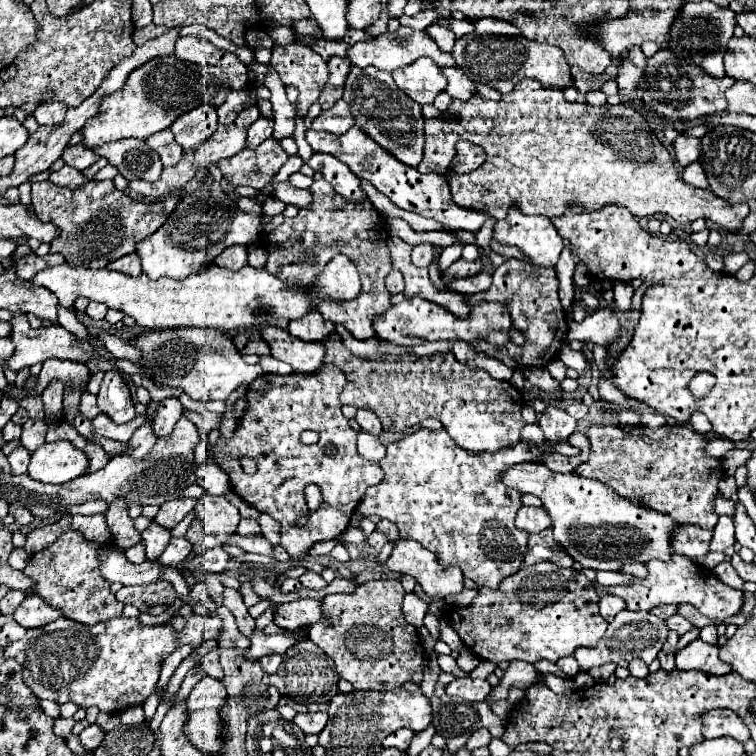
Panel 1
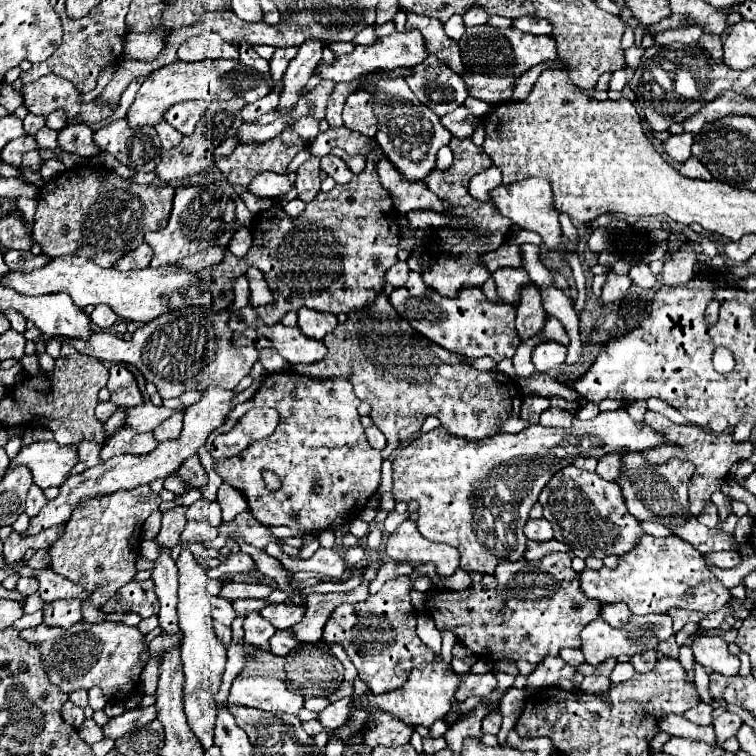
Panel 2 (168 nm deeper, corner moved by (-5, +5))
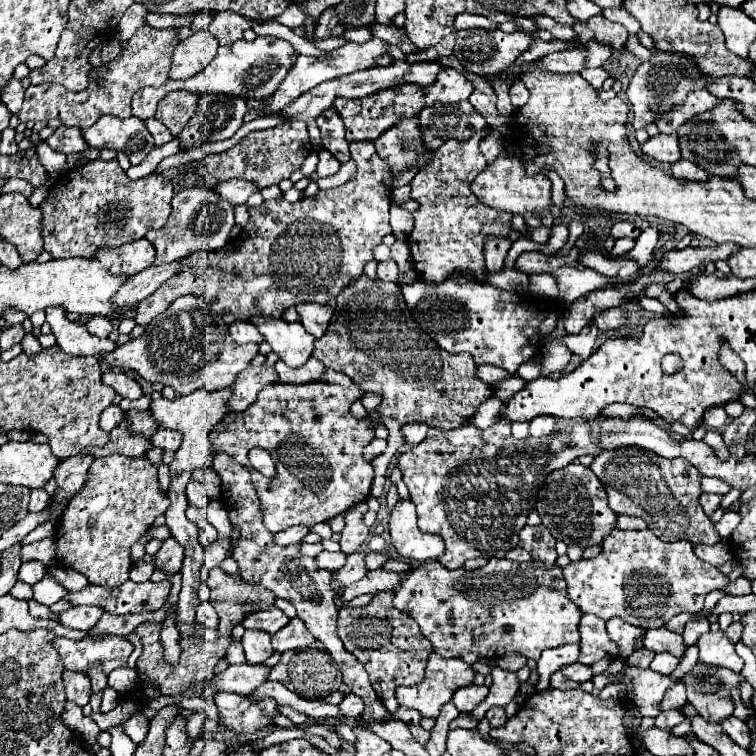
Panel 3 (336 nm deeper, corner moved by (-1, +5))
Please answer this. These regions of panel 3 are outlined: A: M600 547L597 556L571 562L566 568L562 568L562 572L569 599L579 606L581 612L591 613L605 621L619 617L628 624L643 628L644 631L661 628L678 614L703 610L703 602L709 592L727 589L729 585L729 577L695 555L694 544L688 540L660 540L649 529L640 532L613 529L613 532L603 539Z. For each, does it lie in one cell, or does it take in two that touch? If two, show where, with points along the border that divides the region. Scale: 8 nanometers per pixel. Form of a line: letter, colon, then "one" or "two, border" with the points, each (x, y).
A: one

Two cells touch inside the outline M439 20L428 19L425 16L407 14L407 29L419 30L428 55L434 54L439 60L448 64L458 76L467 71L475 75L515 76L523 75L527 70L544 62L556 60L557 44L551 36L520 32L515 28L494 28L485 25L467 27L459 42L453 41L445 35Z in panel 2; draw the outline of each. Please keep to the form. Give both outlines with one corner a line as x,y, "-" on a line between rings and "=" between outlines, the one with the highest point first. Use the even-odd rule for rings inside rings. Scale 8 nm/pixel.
407,14
407,29
419,30
428,55
434,54
439,60
448,64
458,76
464,75
466,70
462,64
458,42
445,35
442,23
439,20
428,19
425,16
=
485,25
467,27
458,42
462,64
475,75
515,76
523,75
527,70
544,62
556,60
557,44
551,36
520,32
515,28
494,28

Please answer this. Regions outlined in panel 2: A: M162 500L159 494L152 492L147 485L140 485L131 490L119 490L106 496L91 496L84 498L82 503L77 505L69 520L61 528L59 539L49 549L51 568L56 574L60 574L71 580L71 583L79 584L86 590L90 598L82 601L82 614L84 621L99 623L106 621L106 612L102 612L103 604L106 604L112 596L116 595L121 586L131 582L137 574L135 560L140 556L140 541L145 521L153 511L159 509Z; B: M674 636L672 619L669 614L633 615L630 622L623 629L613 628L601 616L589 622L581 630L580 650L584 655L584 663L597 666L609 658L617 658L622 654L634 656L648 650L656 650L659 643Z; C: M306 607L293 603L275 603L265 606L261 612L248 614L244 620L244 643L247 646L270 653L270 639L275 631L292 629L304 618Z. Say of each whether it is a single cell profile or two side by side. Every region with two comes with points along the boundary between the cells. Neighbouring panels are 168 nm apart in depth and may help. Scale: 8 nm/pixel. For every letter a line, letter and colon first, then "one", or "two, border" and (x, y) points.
A: one
B: one
C: two, border (258, 612), (267, 621), (276, 630)

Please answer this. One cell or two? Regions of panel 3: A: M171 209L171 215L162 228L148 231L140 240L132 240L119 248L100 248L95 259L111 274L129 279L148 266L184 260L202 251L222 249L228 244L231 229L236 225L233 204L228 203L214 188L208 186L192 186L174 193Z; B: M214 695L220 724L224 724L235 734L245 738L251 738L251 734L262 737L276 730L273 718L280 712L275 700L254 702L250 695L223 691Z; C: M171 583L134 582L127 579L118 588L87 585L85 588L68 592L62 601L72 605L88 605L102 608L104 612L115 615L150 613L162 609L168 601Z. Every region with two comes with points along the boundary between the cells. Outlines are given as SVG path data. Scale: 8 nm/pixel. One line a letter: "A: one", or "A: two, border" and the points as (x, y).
A: two, border (144, 236), (154, 248), (154, 264)
B: one
C: one

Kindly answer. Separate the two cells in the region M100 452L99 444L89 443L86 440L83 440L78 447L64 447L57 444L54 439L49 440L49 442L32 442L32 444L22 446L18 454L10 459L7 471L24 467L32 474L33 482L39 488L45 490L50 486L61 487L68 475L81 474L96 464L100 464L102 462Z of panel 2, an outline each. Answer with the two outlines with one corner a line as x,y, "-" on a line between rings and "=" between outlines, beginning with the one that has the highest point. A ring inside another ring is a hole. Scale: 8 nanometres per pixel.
53,439
22,446
18,454
10,459
7,471
17,467
27,468
34,484
45,490
50,486
61,487
76,462
77,447
64,447
=
83,440
77,447
78,462
71,468
70,475
81,474
96,464
100,464
101,447
99,444
89,443

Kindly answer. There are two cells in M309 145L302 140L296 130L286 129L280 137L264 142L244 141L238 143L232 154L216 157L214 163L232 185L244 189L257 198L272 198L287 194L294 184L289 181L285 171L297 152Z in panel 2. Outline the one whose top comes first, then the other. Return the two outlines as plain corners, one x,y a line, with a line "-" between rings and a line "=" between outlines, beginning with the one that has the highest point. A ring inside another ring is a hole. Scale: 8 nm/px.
286,129
280,137
273,138
272,140
238,143
232,154
222,158
216,157
214,163
219,168
219,171
223,173
224,179
227,179
229,183
238,188
245,189
255,179
255,175
261,172
285,174
295,154
303,150
307,145
309,144
302,140
301,135
296,130
=
261,172
255,175
255,179
244,189
257,196
257,198
272,198
287,194
294,184
289,181
287,175
279,175
272,172

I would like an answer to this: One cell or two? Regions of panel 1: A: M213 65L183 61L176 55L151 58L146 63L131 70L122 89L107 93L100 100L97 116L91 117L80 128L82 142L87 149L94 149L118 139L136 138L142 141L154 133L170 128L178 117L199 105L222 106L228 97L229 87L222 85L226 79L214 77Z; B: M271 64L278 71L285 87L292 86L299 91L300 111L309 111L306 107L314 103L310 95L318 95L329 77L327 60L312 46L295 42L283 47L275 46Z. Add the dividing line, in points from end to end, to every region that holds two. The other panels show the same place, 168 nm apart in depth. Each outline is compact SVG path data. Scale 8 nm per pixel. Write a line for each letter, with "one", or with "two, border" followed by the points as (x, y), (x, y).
A: one
B: one

